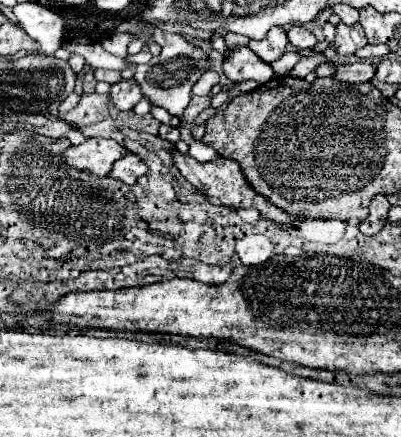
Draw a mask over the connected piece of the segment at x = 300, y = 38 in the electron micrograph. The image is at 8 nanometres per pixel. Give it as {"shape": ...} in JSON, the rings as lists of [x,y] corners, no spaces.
{"shape":[[[291,26],[287,30],[287,38],[289,38],[289,44],[297,46],[299,50],[313,50],[317,44],[315,34],[311,30],[307,30],[305,26]]]}

